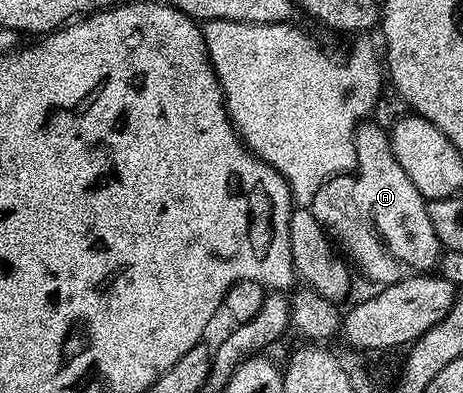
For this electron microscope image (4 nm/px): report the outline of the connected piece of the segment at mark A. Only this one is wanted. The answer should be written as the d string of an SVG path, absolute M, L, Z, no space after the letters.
M368 119L356 127L355 159L354 203L359 212L379 232L380 238L401 264L420 273L435 270L442 248L430 222L427 200L394 157L391 134L385 126Z

